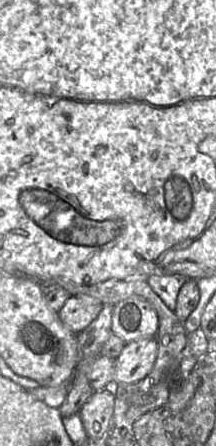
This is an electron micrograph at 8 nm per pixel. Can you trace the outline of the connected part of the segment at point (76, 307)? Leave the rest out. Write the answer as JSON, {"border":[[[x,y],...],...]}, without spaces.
{"border":[[[70,296],[58,311],[62,323],[78,334],[89,326],[99,315],[103,304],[89,296]]]}

